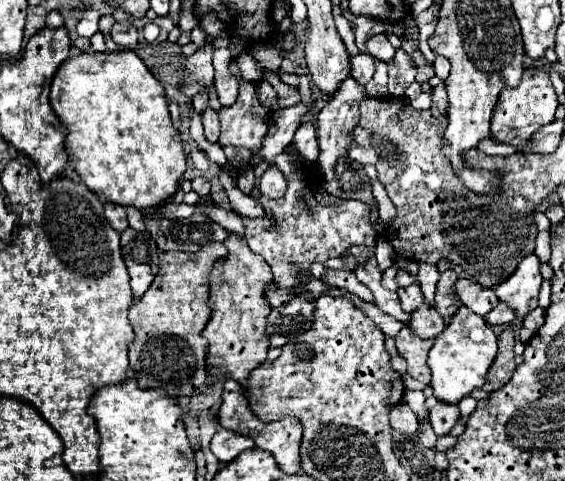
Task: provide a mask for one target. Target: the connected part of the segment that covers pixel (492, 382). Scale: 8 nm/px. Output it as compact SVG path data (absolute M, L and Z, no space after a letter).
M506 326L506 330L498 336L498 354L496 354L494 364L488 370L488 378L482 386L482 390L492 392L492 390L504 386L512 378L514 368L516 368L512 346L514 346L514 328Z

